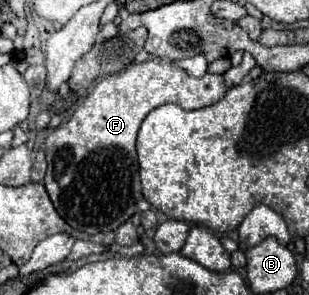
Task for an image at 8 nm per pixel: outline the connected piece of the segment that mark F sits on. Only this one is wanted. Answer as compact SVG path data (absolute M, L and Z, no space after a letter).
M158 60L134 64L120 74L98 80L72 118L46 136L48 172L44 186L58 214L74 230L86 234L110 232L122 226L142 200L136 134L146 114L164 102L198 110L222 100L226 90L224 78L218 74L206 72L202 78L192 78L186 70Z

